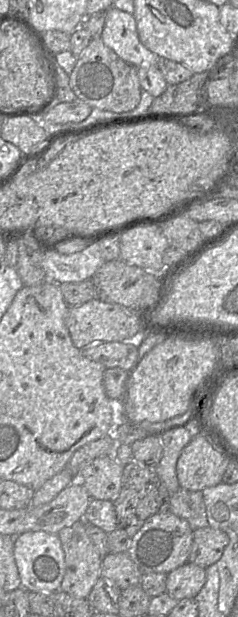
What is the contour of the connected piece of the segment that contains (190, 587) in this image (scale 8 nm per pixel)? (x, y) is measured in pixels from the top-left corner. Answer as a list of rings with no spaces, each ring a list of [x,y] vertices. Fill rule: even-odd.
[[[187,562],[167,573],[166,593],[179,601],[194,598],[206,581],[206,568]]]

